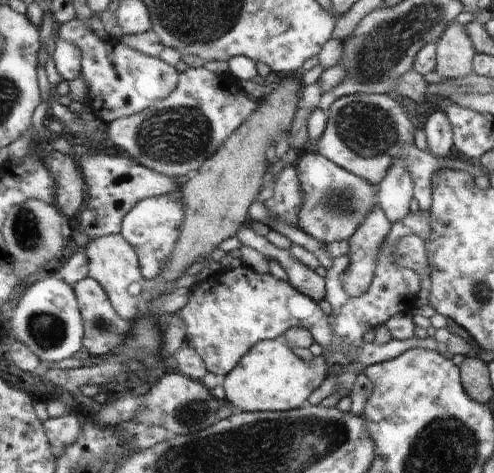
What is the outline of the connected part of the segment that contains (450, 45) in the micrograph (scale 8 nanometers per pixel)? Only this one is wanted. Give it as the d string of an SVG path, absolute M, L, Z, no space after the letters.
M452 22L436 41L438 74L449 79L470 77L473 72L475 51L465 26Z

